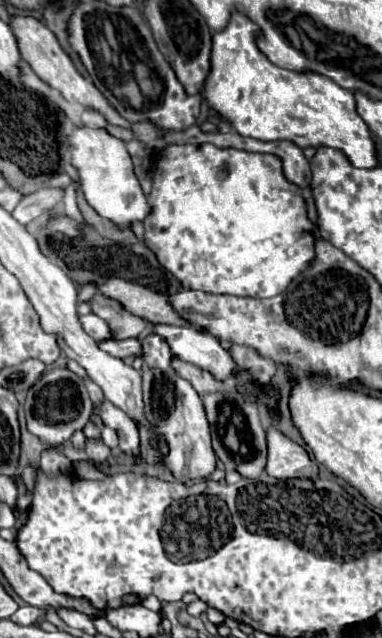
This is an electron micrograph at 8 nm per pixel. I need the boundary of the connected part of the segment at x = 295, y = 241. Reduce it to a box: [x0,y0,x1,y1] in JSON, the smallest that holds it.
[143,145,315,297]

